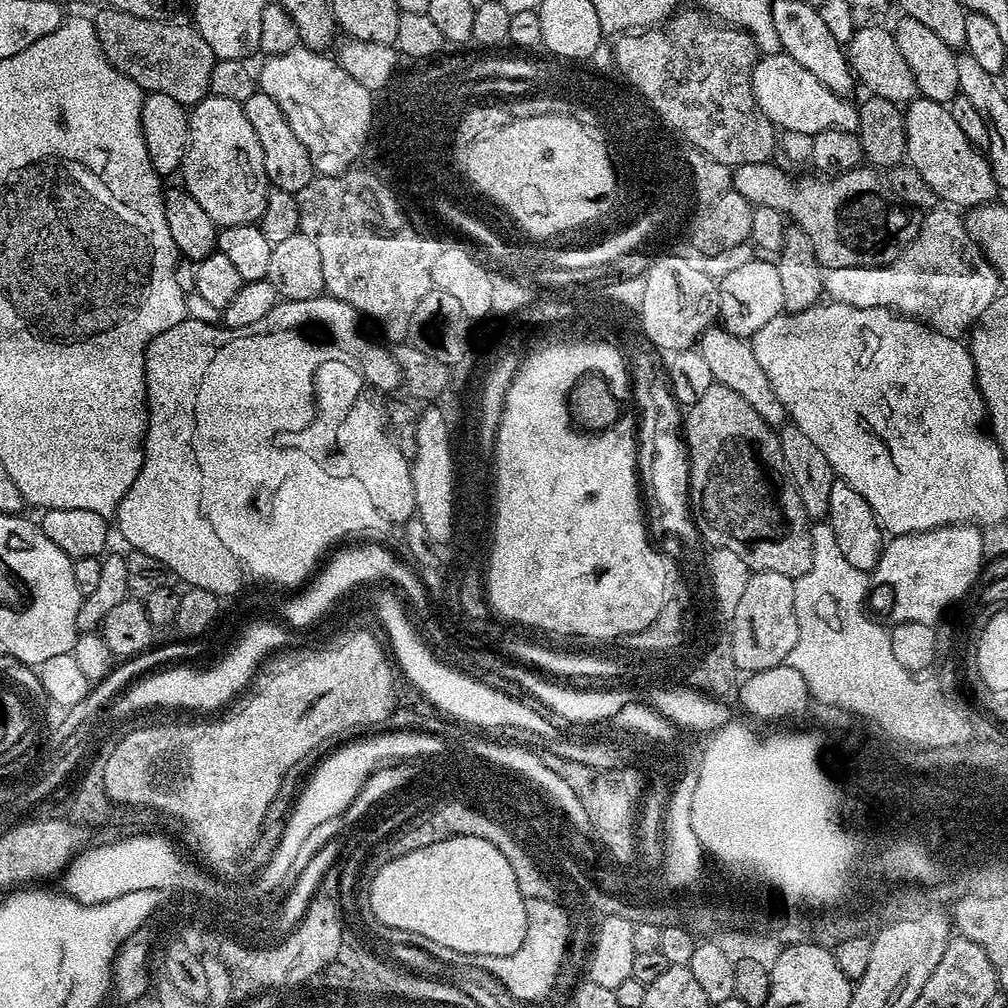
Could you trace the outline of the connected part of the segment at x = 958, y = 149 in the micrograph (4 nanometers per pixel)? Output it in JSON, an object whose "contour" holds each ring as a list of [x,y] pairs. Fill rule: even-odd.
{"contour":[[[917,98],[903,109],[903,113],[908,147],[907,163],[918,170],[922,178],[926,178],[937,201],[957,209],[969,210],[982,204],[991,204],[997,199],[996,179],[988,165],[987,155],[974,147],[966,134],[962,134],[962,129],[954,122],[945,105]]]}

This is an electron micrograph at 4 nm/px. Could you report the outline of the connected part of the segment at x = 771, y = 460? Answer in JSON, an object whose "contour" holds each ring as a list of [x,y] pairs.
{"contour":[[[713,382],[698,402],[687,405],[682,431],[688,446],[688,494],[701,541],[712,544],[713,549],[725,548],[738,554],[752,572],[786,574],[794,582],[806,574],[814,551],[812,530],[802,498],[798,498],[798,490],[788,473],[777,429],[767,424],[747,404],[746,398]]]}

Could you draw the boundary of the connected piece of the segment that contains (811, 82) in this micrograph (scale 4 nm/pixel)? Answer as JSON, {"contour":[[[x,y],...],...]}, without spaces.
{"contour":[[[764,54],[757,59],[756,69],[752,71],[752,89],[756,95],[758,106],[770,118],[770,122],[776,125],[777,129],[785,132],[801,132],[807,136],[817,136],[819,132],[830,132],[839,130],[841,132],[855,133],[860,126],[860,114],[857,105],[851,99],[834,94],[810,74],[803,66],[798,66],[794,58],[783,54]]]}

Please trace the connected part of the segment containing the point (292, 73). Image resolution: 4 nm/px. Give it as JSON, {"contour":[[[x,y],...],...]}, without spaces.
{"contour":[[[298,46],[286,54],[267,57],[263,61],[260,72],[258,68],[259,91],[270,94],[274,102],[282,110],[286,122],[294,134],[298,134],[298,140],[306,146],[306,150],[312,159],[313,169],[319,175],[333,175],[335,172],[349,166],[349,160],[356,156],[356,152],[370,139],[368,132],[372,128],[372,100],[373,93],[366,90],[359,82],[354,82],[346,70],[331,55],[324,52],[313,52],[311,48]]]}

